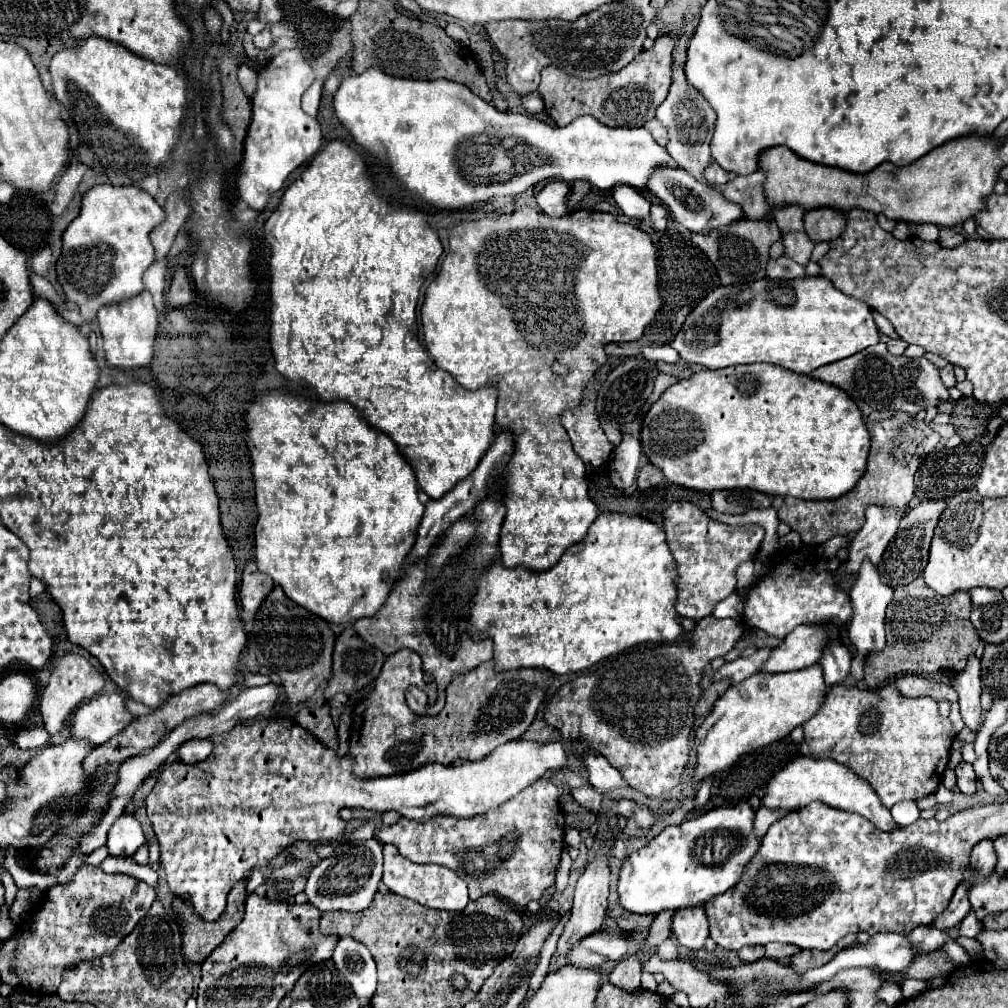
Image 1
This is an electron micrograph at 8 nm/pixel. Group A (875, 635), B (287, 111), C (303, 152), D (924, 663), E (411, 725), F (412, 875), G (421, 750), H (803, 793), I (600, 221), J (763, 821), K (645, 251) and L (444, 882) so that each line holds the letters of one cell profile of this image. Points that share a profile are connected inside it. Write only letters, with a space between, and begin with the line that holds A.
A
B C
D
E G
F L
H
I K
J

